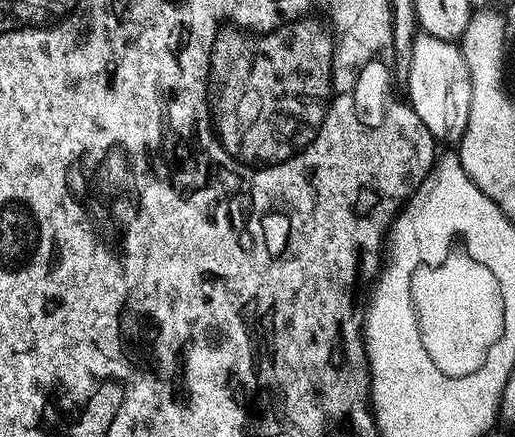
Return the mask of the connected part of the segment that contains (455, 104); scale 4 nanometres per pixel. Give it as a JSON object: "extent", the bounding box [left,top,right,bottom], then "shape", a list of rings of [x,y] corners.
{"extent":[405,31,470,129],"shape":[[[419,31],[413,39],[413,61],[410,68],[410,74],[405,93],[411,96],[411,113],[421,119],[421,123],[425,123],[428,129],[431,125],[431,101],[451,101],[447,103],[449,113],[467,120],[469,117],[469,103],[470,103],[470,75],[469,69],[465,65],[462,57],[462,51],[458,44],[442,41],[433,35]]]}

